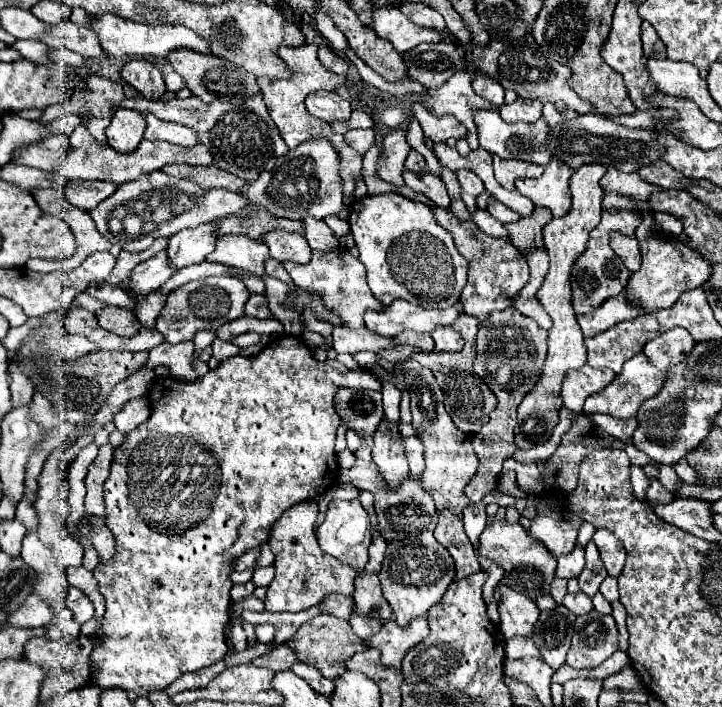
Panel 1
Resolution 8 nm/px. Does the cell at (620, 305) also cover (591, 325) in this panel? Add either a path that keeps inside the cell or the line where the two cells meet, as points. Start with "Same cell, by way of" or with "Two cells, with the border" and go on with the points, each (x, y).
Same cell, by way of (606, 315)

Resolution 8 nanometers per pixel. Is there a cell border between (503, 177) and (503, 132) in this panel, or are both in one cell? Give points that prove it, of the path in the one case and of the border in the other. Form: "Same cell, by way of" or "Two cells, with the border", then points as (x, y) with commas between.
Two cells, with the border (491, 154), (496, 154), (498, 155), (498, 157), (502, 157), (502, 159), (517, 159), (520, 161), (535, 163), (539, 166), (544, 166)

